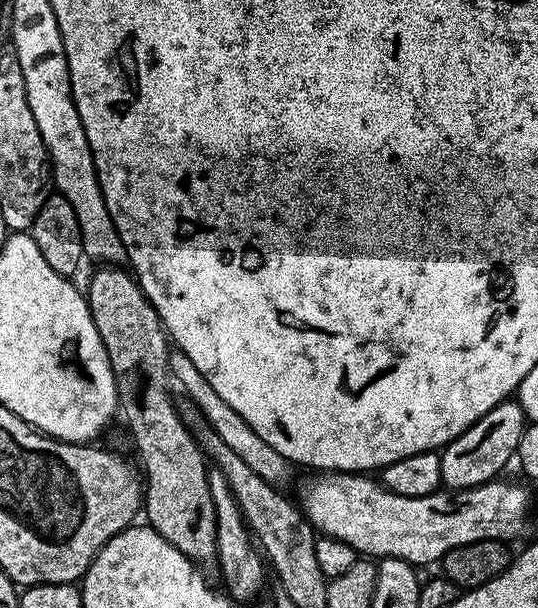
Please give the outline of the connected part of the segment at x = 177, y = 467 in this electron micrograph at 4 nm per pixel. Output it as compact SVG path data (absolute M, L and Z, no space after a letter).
M103 265L91 275L85 286L87 304L93 317L93 325L97 325L97 333L101 333L101 341L105 345L105 353L109 353L109 365L113 369L113 377L119 394L119 411L121 419L127 422L131 430L131 439L135 442L135 451L139 454L138 462L143 462L145 472L145 515L146 522L169 545L181 549L185 557L195 560L196 564L204 565L217 555L217 517L213 509L213 493L209 493L208 460L205 458L198 441L192 435L176 407L176 400L171 400L171 391L167 388L169 372L167 370L167 352L169 336L163 328L159 314L139 288L134 274L119 265Z

